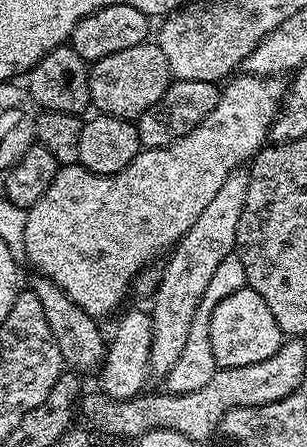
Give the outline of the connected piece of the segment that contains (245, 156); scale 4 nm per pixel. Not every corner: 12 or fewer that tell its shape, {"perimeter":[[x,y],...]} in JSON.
{"perimeter":[[237,75],[123,171],[60,166],[25,255],[104,319],[252,162],[286,92]]}

